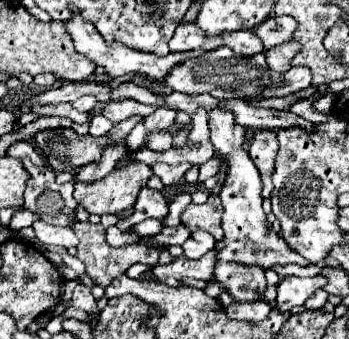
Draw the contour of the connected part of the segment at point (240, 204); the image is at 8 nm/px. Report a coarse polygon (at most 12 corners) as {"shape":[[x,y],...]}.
{"shape":[[209,112],[209,138],[229,174],[219,192],[225,262],[309,262],[267,228],[245,126]]}

